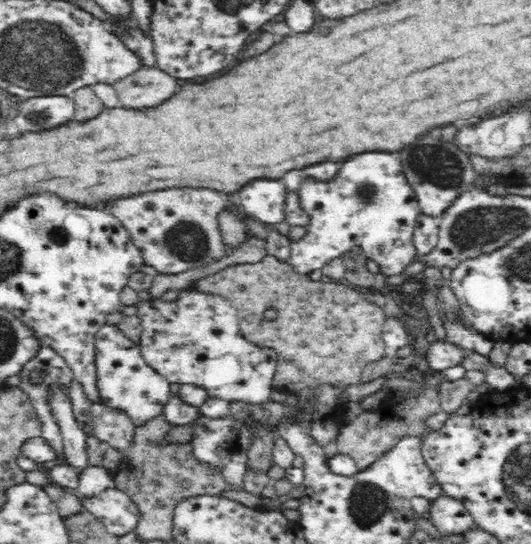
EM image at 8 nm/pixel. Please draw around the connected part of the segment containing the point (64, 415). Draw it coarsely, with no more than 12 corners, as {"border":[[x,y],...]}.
{"border":[[57,399],[63,458],[81,474],[90,466],[86,437],[71,417],[69,403]]}

